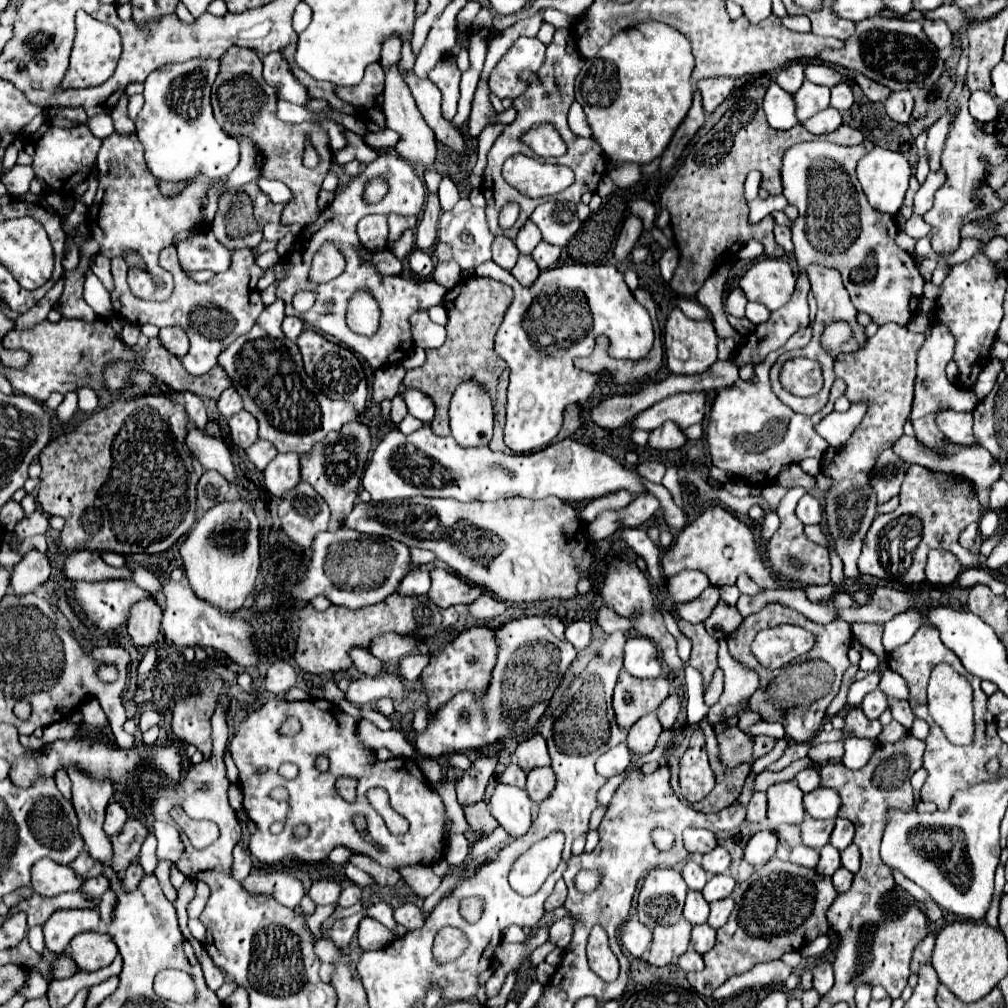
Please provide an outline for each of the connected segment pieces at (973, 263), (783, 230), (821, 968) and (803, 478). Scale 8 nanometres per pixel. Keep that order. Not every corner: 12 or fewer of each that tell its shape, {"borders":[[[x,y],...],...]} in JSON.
{"borders":[[[985,255],[953,265],[935,315],[971,389],[1003,319],[1007,279]],[[775,225],[775,241],[785,251],[793,251],[791,231],[785,225]],[[829,961],[811,969],[813,987],[821,995],[833,987],[833,967]],[[789,465],[775,483],[813,489],[815,479],[799,465]]]}

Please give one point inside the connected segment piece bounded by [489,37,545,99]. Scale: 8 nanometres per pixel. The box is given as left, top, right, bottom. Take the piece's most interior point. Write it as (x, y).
(527, 52)

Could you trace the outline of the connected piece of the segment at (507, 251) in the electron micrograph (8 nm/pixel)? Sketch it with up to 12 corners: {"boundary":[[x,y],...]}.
{"boundary":[[495,237],[493,261],[507,271],[517,263],[513,239]]}

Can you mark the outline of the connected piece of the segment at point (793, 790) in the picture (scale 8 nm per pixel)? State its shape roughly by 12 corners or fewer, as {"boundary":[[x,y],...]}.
{"boundary":[[795,781],[767,789],[771,829],[801,823],[803,791]]}

